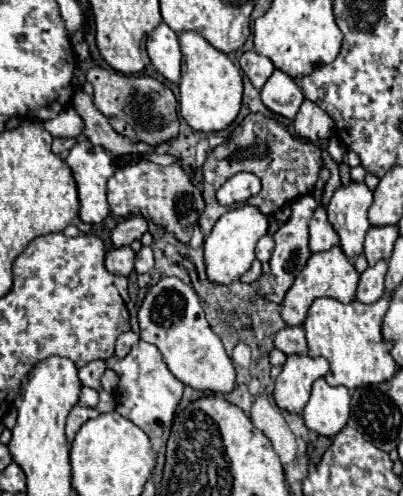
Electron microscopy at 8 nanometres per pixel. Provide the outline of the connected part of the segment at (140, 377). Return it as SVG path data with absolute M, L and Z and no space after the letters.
M139 341L137 345L131 347L125 359L111 357L107 361L107 367L111 367L119 375L119 385L115 389L115 401L117 401L115 411L131 419L135 425L143 427L143 431L147 431L151 439L161 437L163 431L173 421L175 407L181 401L185 385L167 369L163 357L159 355L159 349L155 345Z

